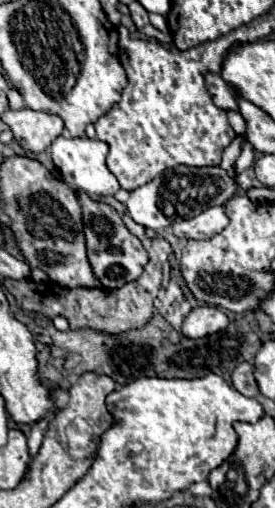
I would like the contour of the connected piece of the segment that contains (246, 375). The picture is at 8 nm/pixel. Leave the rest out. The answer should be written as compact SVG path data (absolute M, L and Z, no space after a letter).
M249 362L245 364L239 364L233 374L231 374L231 384L243 394L243 396L249 396L249 398L255 398L259 394L259 388L257 388L257 382L253 378L253 366Z

